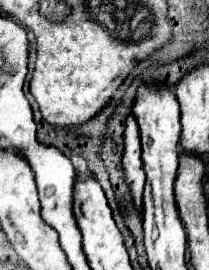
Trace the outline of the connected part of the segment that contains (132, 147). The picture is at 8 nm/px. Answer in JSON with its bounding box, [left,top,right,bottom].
[123,117,145,209]

